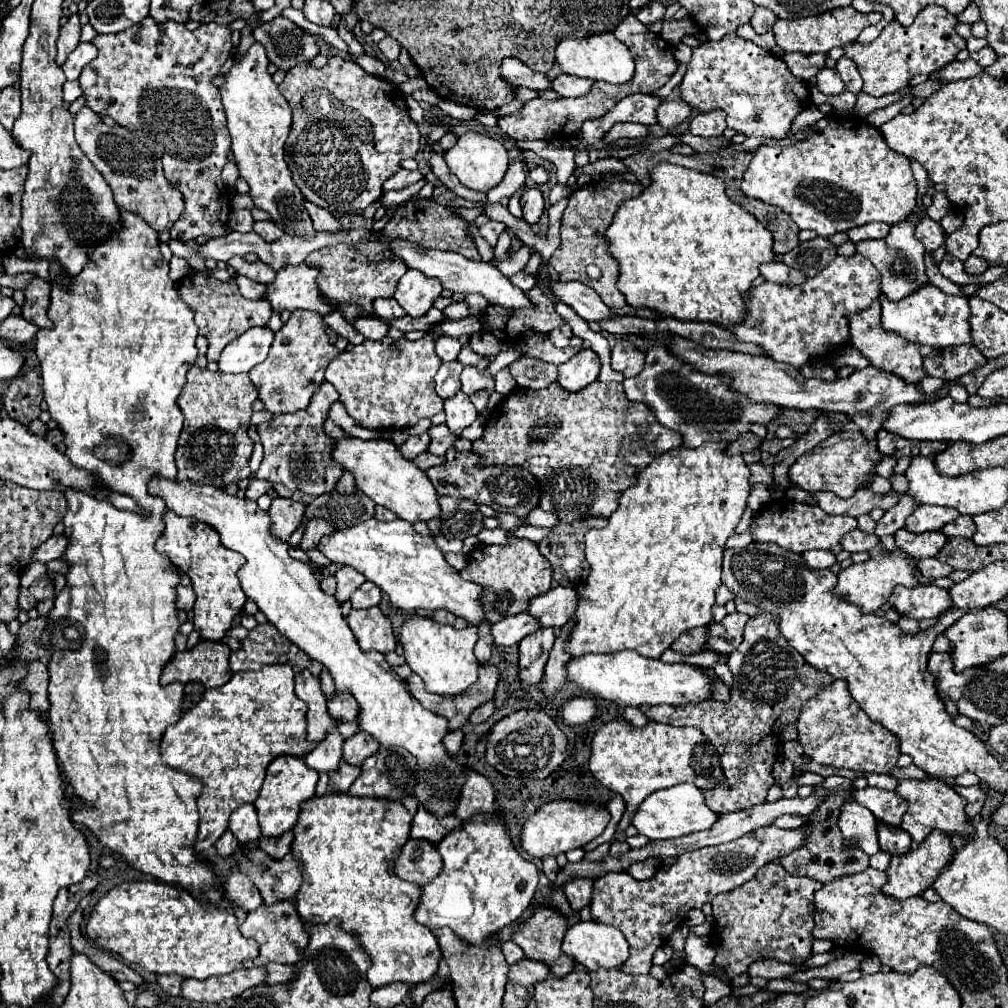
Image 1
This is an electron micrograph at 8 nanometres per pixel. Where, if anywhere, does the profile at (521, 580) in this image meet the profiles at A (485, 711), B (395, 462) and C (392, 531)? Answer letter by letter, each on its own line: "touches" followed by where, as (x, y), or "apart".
A: apart
B: apart
C: touches (480, 593)

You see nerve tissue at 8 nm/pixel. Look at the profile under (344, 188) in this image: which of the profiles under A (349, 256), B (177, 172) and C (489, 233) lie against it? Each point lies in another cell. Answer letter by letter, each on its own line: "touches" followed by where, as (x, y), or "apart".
A: apart
B: apart
C: apart

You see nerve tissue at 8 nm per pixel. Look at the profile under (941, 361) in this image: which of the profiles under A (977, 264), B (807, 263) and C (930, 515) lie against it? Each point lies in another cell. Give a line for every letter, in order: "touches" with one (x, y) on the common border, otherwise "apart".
A: apart
B: apart
C: apart

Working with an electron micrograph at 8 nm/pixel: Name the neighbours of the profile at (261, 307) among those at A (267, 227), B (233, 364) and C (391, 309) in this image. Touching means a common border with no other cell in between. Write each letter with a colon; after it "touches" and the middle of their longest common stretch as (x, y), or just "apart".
A: apart
B: touches (238, 336)
C: apart

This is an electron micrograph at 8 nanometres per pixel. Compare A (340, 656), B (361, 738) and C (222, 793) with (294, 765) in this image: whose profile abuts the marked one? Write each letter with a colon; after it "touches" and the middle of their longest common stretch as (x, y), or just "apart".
A: apart
B: apart
C: touches (268, 765)

